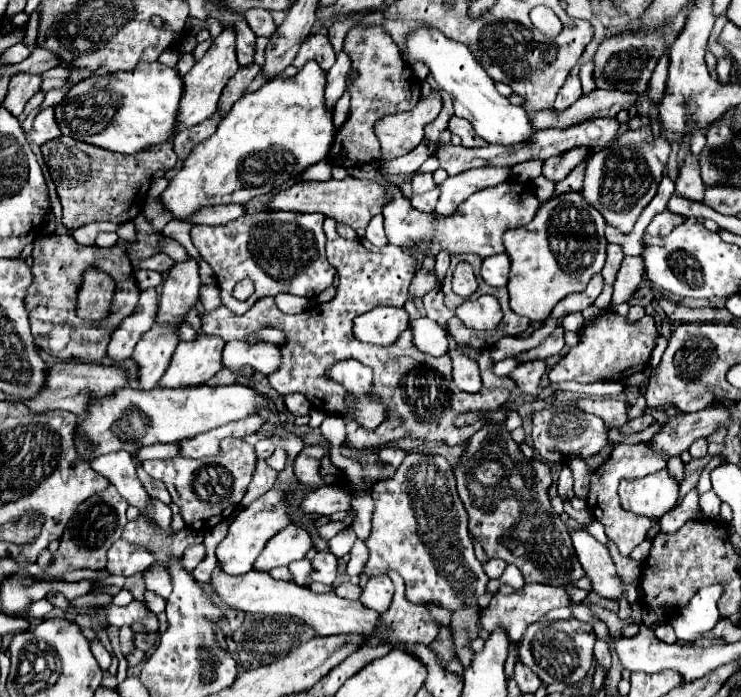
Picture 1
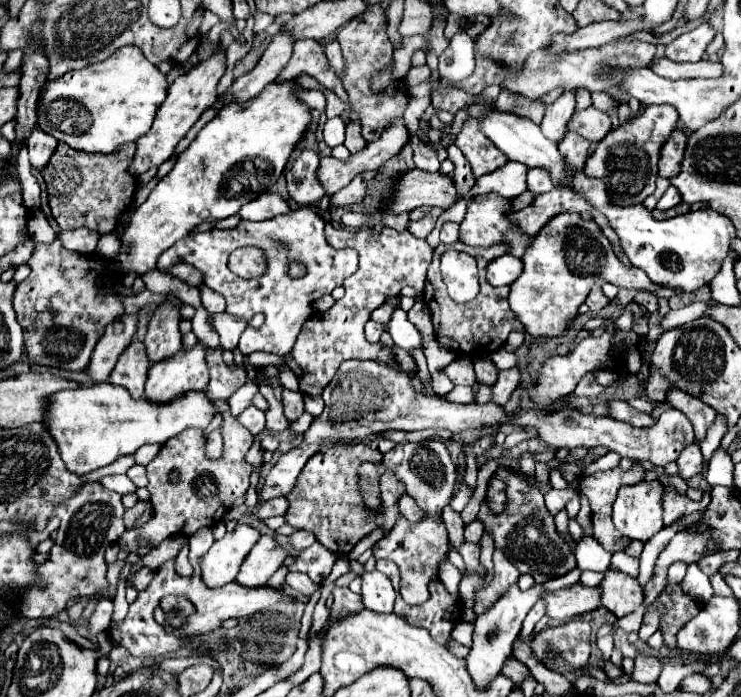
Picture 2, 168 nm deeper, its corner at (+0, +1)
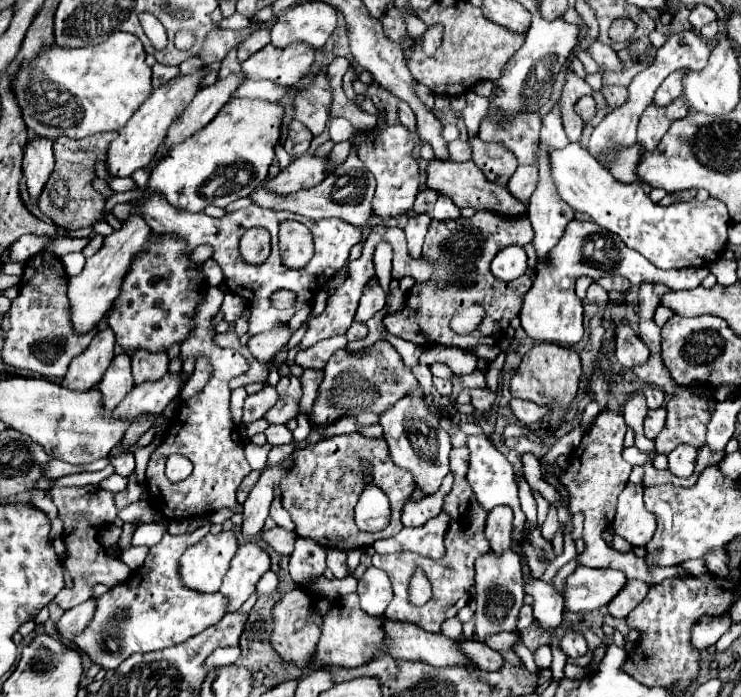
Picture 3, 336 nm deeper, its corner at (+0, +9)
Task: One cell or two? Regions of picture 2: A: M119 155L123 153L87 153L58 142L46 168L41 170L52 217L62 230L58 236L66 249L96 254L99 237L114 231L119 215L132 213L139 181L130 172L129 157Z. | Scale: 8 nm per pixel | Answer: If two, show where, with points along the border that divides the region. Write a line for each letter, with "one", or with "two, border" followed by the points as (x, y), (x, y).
A: two, border (62, 230), (85, 227), (95, 230), (100, 235)

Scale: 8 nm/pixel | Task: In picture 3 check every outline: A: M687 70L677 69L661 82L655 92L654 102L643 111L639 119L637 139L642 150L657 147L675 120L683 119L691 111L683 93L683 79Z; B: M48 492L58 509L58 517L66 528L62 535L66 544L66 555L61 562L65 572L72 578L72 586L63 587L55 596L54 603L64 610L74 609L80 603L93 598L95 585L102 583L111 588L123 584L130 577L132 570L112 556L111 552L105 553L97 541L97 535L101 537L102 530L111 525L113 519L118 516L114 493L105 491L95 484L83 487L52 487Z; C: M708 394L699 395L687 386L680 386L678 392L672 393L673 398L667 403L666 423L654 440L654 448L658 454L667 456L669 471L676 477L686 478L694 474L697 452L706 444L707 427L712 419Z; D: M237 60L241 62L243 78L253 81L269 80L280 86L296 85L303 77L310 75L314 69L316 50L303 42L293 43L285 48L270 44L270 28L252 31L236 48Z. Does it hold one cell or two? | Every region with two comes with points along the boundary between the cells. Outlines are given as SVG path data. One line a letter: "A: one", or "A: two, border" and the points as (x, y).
A: two, border (682, 97), (678, 96), (666, 105), (653, 102)
B: one
C: two, border (698, 449), (690, 444), (681, 443), (666, 455)
D: two, border (269, 44), (254, 52), (241, 63)

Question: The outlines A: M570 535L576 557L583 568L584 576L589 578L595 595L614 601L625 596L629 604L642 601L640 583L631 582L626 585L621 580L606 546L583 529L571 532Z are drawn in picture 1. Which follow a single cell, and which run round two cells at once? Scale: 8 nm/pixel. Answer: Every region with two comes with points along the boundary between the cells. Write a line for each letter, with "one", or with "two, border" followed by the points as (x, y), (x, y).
A: one

